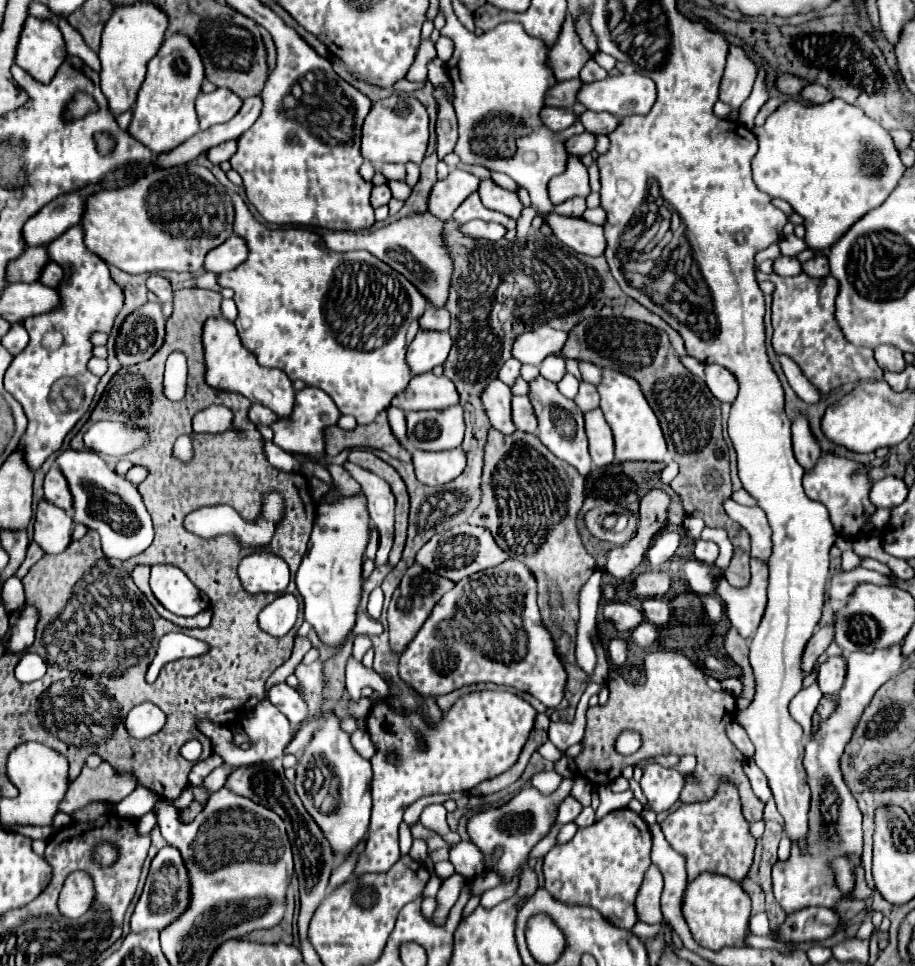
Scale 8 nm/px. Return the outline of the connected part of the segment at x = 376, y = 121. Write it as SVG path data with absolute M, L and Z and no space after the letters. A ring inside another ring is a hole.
M394 94L382 100L376 100L364 120L362 128L362 156L372 164L382 162L416 162L420 164L428 146L428 112L414 98L406 94Z

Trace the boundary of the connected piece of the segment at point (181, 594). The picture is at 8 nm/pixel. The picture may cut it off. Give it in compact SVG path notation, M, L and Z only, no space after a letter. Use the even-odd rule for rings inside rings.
M172 564L152 566L150 588L156 600L178 616L194 616L208 608L208 598Z

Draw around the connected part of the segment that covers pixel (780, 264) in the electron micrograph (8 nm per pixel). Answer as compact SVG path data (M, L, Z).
M780 256L778 260L774 260L772 270L780 276L796 276L796 274L802 272L800 262L796 258L790 258L790 256Z

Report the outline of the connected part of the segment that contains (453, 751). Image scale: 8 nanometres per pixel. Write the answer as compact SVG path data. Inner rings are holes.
M480 690L480 692L464 694L460 700L454 702L454 706L448 712L444 712L444 716L436 724L428 724L418 712L406 712L404 708L396 710L390 698L376 700L366 716L366 730L370 734L370 740L376 746L376 754L370 758L372 772L374 772L372 784L370 784L372 818L370 818L366 848L356 860L354 874L362 876L368 872L386 872L396 864L396 860L400 860L398 830L402 822L402 814L412 802L430 794L452 794L460 790L472 790L480 782L506 772L516 762L518 752L528 740L528 734L534 726L534 718L536 718L536 710L526 700L522 700L512 692L502 692L502 690ZM390 750L400 754L402 758L400 766L390 766L384 760L386 752Z

